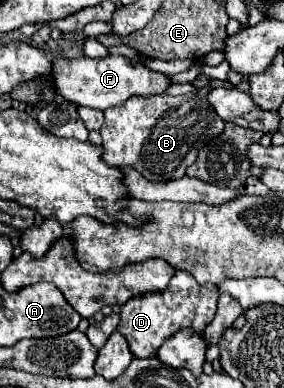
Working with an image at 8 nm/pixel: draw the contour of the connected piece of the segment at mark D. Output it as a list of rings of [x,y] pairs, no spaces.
[[[183,270],[175,272],[171,278],[167,292],[163,294],[145,294],[143,298],[131,298],[131,302],[121,306],[121,322],[119,332],[125,336],[129,350],[135,358],[151,358],[157,354],[159,346],[171,338],[175,332],[183,328],[191,328],[197,334],[203,334],[205,326],[213,320],[217,308],[217,288],[197,284],[191,274],[183,274]]]

